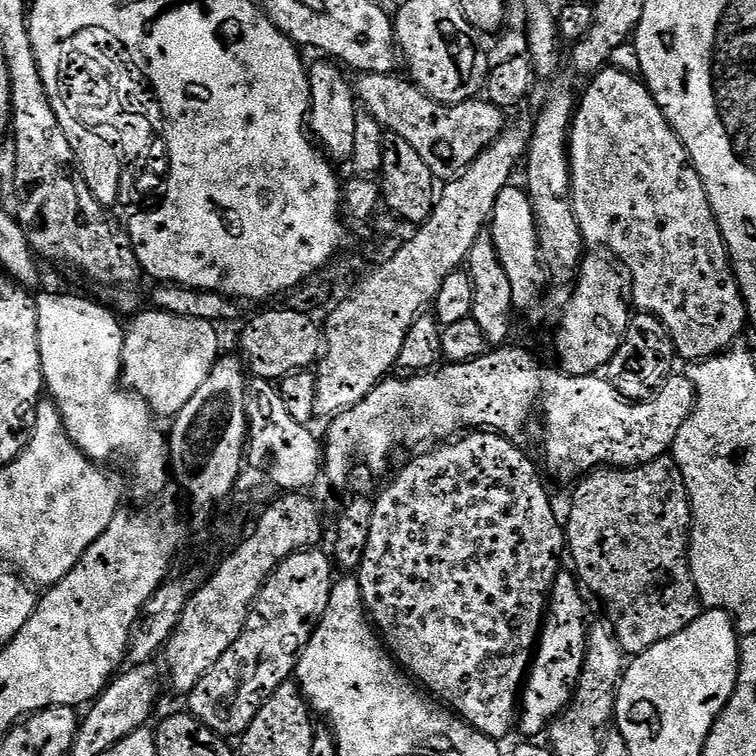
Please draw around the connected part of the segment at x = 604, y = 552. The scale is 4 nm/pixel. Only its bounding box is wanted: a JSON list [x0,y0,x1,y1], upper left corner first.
[566,455,702,657]

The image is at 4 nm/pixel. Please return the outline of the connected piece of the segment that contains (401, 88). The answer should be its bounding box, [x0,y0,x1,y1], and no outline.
[354,73,498,181]

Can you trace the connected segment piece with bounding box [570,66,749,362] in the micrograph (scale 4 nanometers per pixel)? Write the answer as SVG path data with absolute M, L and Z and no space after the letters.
M605 66L591 77L588 89L584 92L584 98L579 99L575 109L575 119L571 124L570 131L570 155L572 167L572 195L571 202L573 212L580 227L580 234L585 245L593 244L593 249L609 248L611 255L626 269L630 277L630 300L633 305L637 304L640 312L649 312L654 318L658 318L664 329L670 334L672 345L676 348L676 355L681 361L699 362L708 360L711 356L718 356L721 352L731 349L732 344L740 336L744 324L749 323L748 307L744 304L744 296L740 292L740 284L736 280L736 274L732 271L732 257L728 255L728 247L724 241L722 230L716 221L714 210L708 201L708 195L704 189L702 178L696 172L696 167L688 159L688 152L684 149L684 143L678 138L678 134L668 125L668 119L664 117L664 110L658 106L658 102L652 96L651 90L643 79L631 76L620 68Z

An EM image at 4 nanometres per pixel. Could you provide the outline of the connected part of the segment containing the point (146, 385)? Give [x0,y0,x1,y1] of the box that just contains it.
[121,309,221,418]

